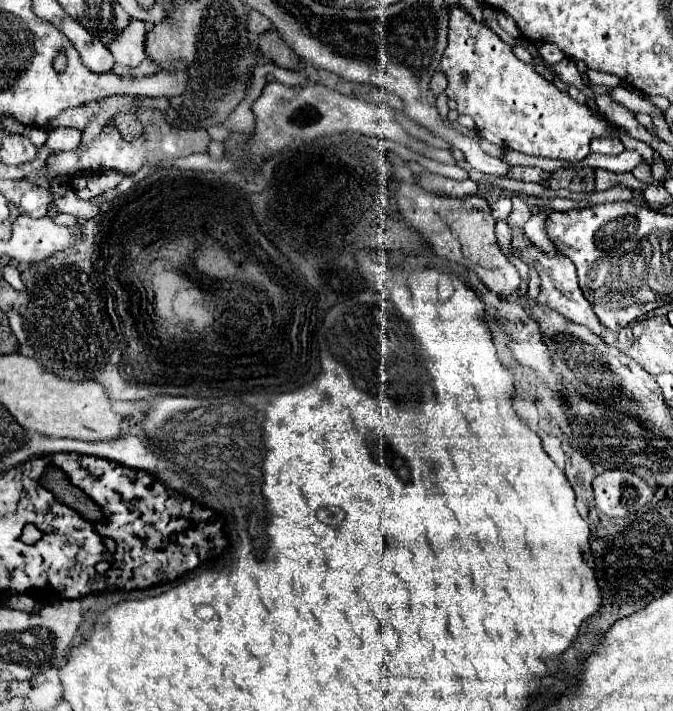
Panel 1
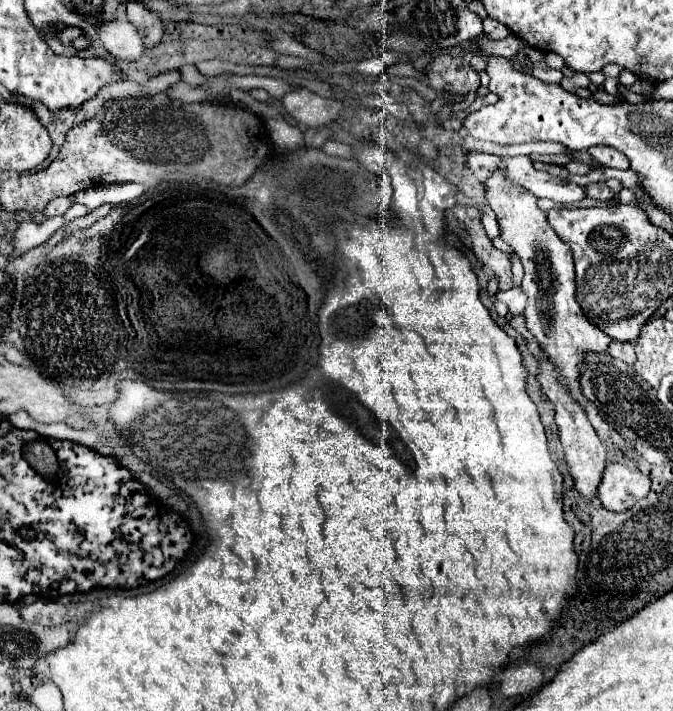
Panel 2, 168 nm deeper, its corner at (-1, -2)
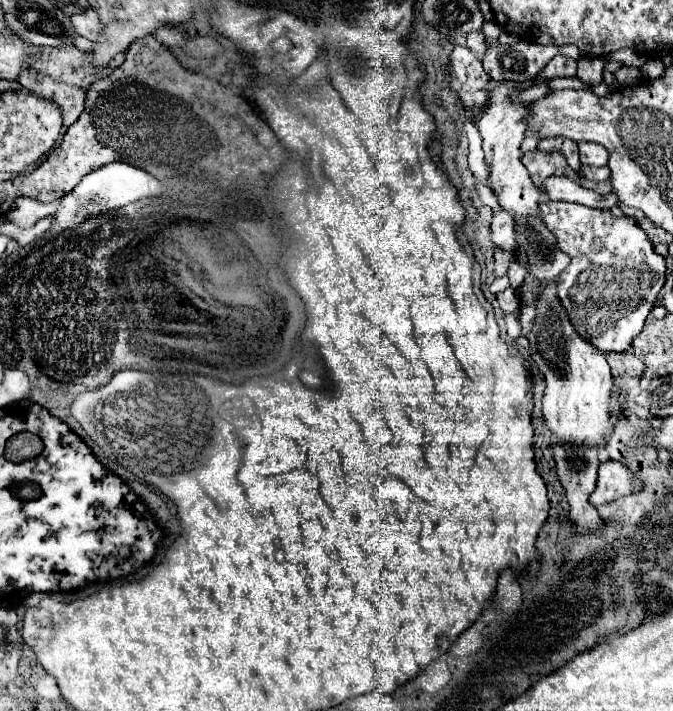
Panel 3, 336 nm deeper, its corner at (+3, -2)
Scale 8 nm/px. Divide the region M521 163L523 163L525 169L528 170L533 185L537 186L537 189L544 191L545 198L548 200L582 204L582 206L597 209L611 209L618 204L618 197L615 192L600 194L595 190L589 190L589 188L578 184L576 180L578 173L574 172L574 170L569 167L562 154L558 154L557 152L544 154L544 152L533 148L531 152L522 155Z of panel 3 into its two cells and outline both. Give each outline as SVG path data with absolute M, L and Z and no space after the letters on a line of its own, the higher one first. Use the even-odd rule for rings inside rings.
M533 148L531 152L522 155L521 163L528 170L533 185L537 186L537 189L541 189L541 191L544 191L545 178L554 176L567 177L570 180L578 178L578 173L574 172L562 154L558 154L557 152L544 154L544 152Z
M548 177L544 179L544 195L551 201L563 201L582 204L588 208L611 209L618 203L615 192L600 194L595 190L585 188L577 180L567 177Z

